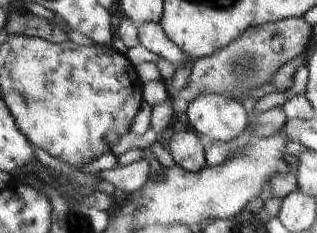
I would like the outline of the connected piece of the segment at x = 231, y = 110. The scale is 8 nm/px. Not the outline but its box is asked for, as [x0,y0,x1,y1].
[181,94,249,141]

